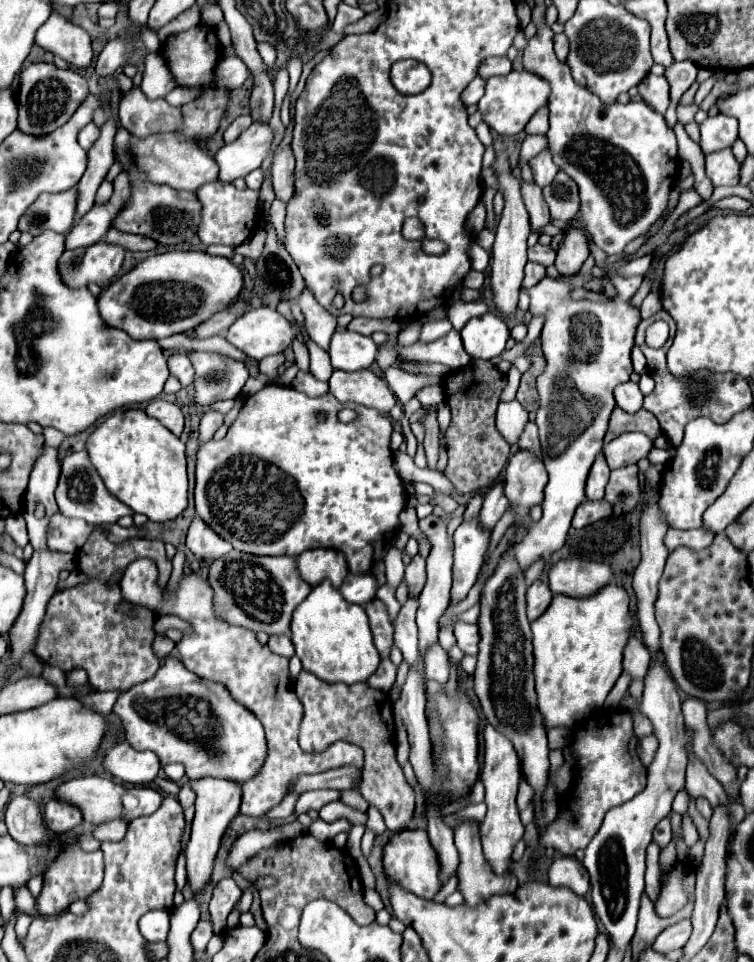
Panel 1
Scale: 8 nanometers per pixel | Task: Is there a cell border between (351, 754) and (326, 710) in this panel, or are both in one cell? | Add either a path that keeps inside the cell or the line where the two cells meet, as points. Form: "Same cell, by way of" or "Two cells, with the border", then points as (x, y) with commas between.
Two cells, with the border (302, 747), (306, 752), (321, 752), (337, 741), (356, 744), (356, 746), (360, 746), (364, 751), (363, 770), (361, 771)

